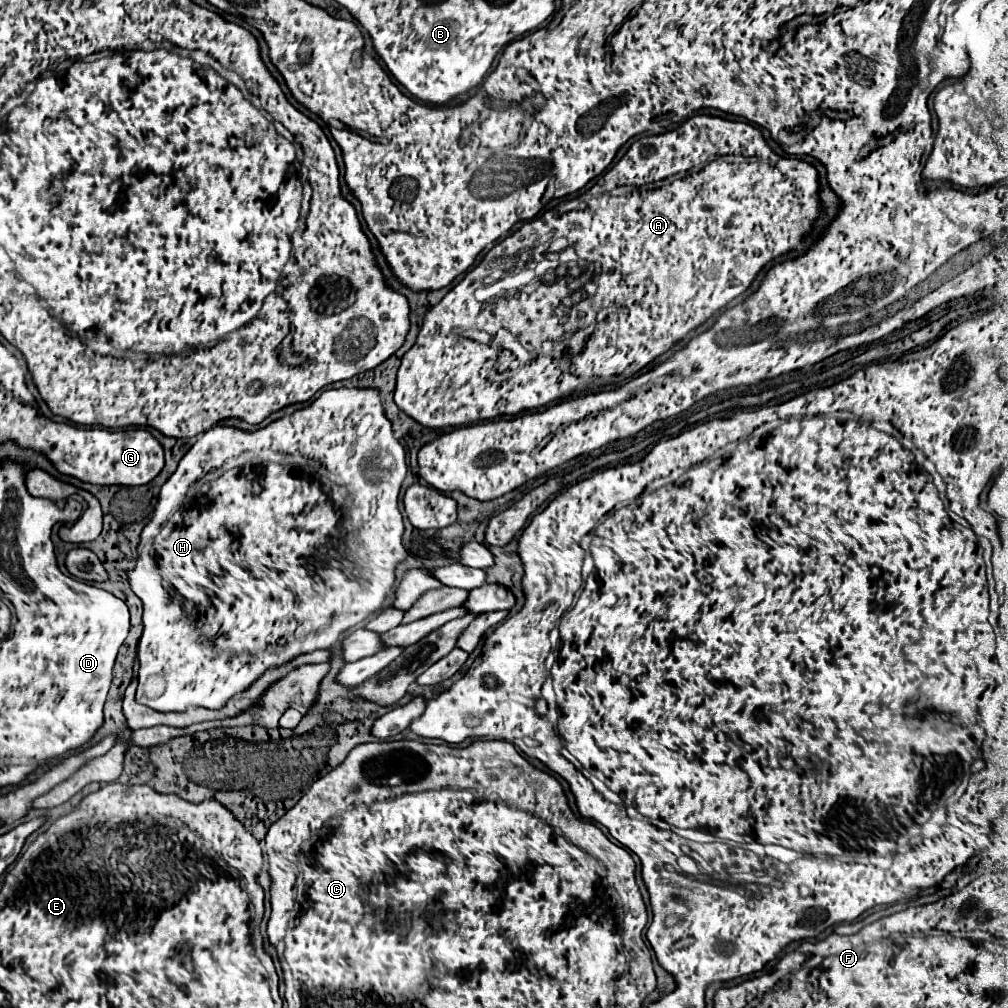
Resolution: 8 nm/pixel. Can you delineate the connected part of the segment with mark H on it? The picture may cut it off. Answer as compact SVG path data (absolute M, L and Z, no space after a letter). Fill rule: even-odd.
M341 386L341 388L333 388L333 390L323 390L321 396L315 398L309 406L299 408L299 410L295 410L293 414L285 414L283 418L273 420L273 422L269 422L265 428L259 428L259 430L253 430L253 432L241 430L241 428L235 428L235 426L221 426L221 424L209 428L209 430L189 448L189 452L181 458L177 470L161 487L157 506L155 506L155 512L153 512L153 518L151 518L151 522L149 522L149 524L143 528L143 532L141 532L141 540L139 540L139 546L137 546L135 568L127 570L127 578L129 578L131 590L133 590L133 592L141 598L141 602L143 602L143 626L145 626L145 628L143 628L143 636L141 636L141 640L139 640L139 662L141 662L141 668L139 668L139 678L137 678L137 680L139 680L139 684L137 684L137 700L139 700L141 704L145 704L145 706L157 710L157 712L183 712L183 710L187 710L187 708L191 708L191 706L203 706L203 708L213 708L213 710L223 708L223 706L229 702L229 698L233 698L235 694L245 692L245 690L247 690L263 672L267 672L269 668L277 668L277 666L281 666L281 664L285 664L285 662L297 658L299 654L307 654L307 652L313 652L313 650L319 650L319 648L331 648L333 644L337 644L337 640L341 638L343 632L347 632L349 628L353 628L353 626L365 622L369 616L377 614L377 612L381 610L381 606L385 604L385 600L389 598L389 594L391 594L391 588L393 588L393 584L395 584L395 568L397 568L397 564L403 562L403 560L409 556L407 548L403 546L405 524L403 524L403 514L401 514L401 510L399 510L399 490L401 490L401 484L403 484L403 480L405 480L405 476L407 476L407 470L409 470L409 466L407 466L407 450L399 444L399 440L397 440L395 434L393 434L393 424L391 424L391 420L389 420L387 414L385 414L383 400L381 400L381 392L379 392L379 390L371 390L371 388L345 388L345 386ZM267 450L275 450L275 452L281 452L281 454L301 454L301 456L305 456L305 458L309 458L309 460L315 460L315 462L319 462L319 464L311 462L311 466L309 466L307 470L301 468L301 466L299 466L299 468L297 468L297 466L287 466L287 464L279 462L277 458L275 458L275 460L265 458ZM337 574L343 576L343 586L337 584L337 578L335 578ZM149 680L161 682L163 690L157 694L157 682L155 682L155 684L149 684Z

